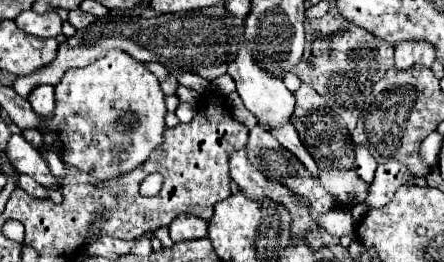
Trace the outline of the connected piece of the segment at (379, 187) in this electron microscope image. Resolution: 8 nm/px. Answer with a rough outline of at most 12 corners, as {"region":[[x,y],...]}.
{"region":[[397,160],[379,164],[369,208],[385,206],[399,186],[417,176]]}

